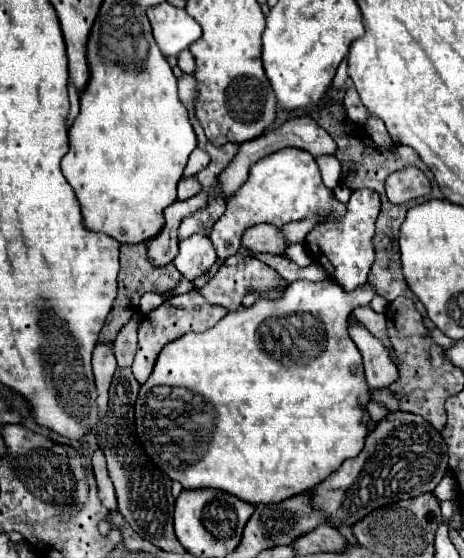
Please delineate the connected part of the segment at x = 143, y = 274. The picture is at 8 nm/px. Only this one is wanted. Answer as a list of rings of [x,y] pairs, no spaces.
[[[136,243],[136,245],[122,245],[120,247],[120,273],[118,273],[118,297],[114,301],[114,307],[106,319],[106,325],[100,333],[98,343],[102,341],[114,341],[118,331],[128,323],[128,319],[138,311],[138,301],[146,291],[154,291],[154,293],[166,293],[172,291],[178,281],[182,279],[180,271],[174,267],[174,263],[158,267],[148,259],[148,245],[146,243]]]

